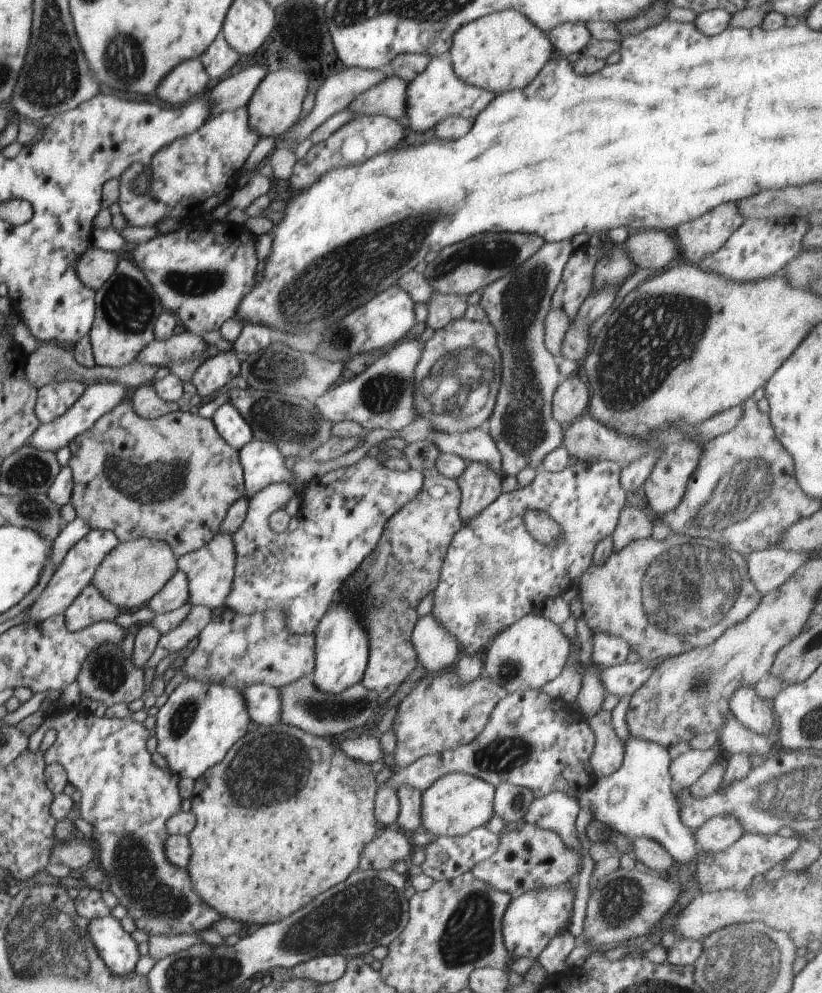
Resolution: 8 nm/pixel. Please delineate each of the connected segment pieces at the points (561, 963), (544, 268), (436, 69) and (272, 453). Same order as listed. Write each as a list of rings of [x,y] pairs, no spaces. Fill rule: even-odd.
[[[565,929],[562,933],[553,937],[537,960],[548,975],[559,976],[561,972],[568,970],[566,958],[574,948],[574,937]]]
[[[572,240],[545,243],[534,256],[530,256],[522,266],[510,270],[504,278],[486,286],[482,292],[479,306],[486,312],[488,321],[498,336],[497,346],[502,356],[502,378],[496,403],[491,413],[490,432],[500,454],[502,454],[503,476],[517,477],[526,466],[536,470],[541,469],[542,460],[563,445],[562,426],[553,418],[552,402],[556,388],[562,382],[559,372],[559,361],[547,352],[544,336],[544,320],[551,310],[551,299],[556,288],[561,283],[562,272],[570,260],[573,251]]]
[[[432,57],[430,64],[414,81],[408,83],[408,108],[404,118],[406,126],[414,132],[426,132],[448,116],[464,116],[474,118],[488,108],[488,104],[495,98],[495,93],[484,88],[478,88],[458,78],[452,64],[448,60]]]
[[[253,439],[246,444],[240,452],[240,463],[242,464],[246,496],[252,497],[264,490],[270,484],[288,482],[296,486],[301,493],[306,488],[306,482],[300,482],[293,473],[294,468],[286,466],[286,456],[280,452],[278,445]]]

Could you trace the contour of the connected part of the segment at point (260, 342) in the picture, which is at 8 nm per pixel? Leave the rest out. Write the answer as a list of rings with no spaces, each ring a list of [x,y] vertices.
[[[248,324],[240,332],[238,340],[233,343],[233,353],[236,354],[239,362],[244,362],[250,354],[260,352],[268,348],[274,342],[275,332],[268,326],[260,324]]]

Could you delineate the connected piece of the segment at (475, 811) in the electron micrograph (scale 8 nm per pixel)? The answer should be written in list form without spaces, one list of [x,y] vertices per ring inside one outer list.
[[[451,772],[435,780],[421,798],[421,830],[428,831],[437,837],[459,837],[468,834],[472,829],[484,827],[493,817],[493,800],[495,786],[484,779],[463,772]]]

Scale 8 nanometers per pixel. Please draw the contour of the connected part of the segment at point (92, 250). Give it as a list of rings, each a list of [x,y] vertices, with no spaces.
[[[91,245],[86,252],[82,252],[82,256],[78,256],[74,266],[79,280],[96,292],[114,275],[118,254]]]

